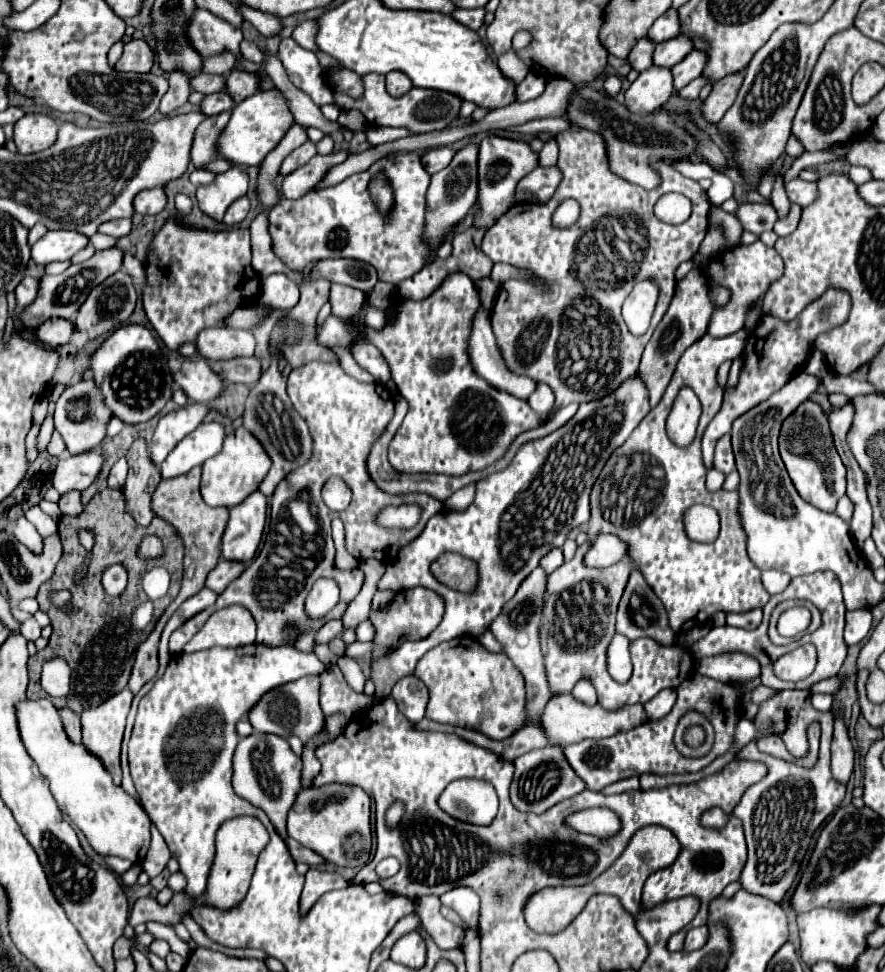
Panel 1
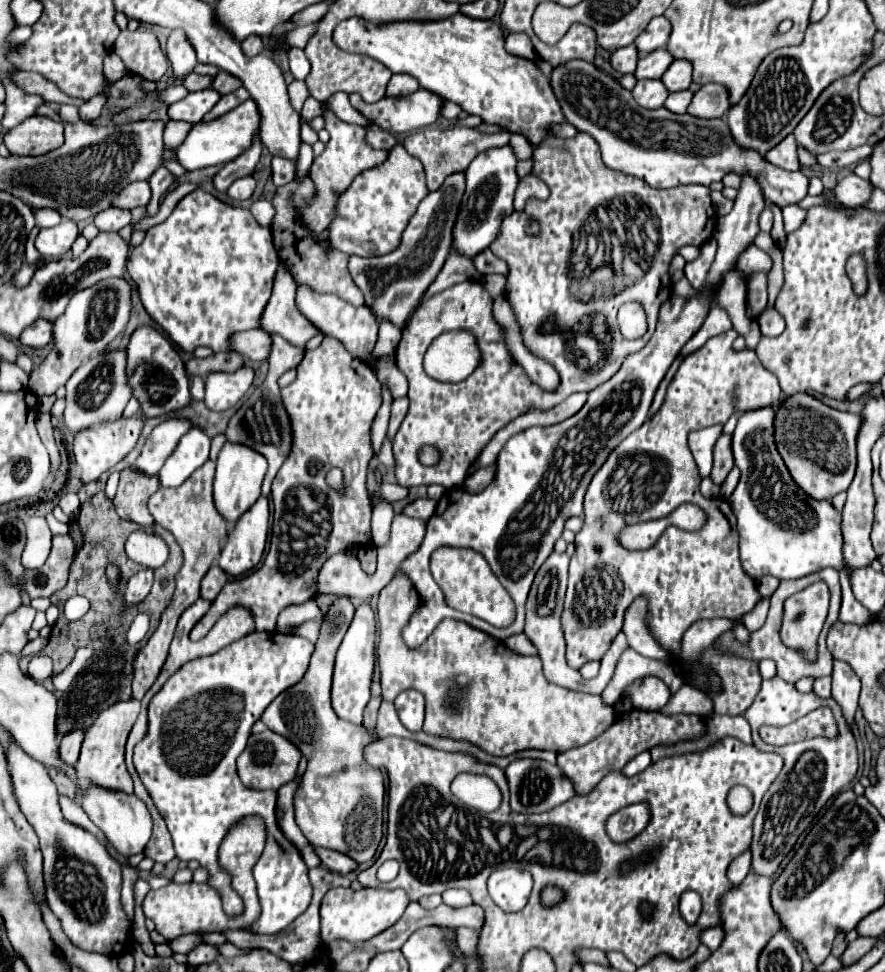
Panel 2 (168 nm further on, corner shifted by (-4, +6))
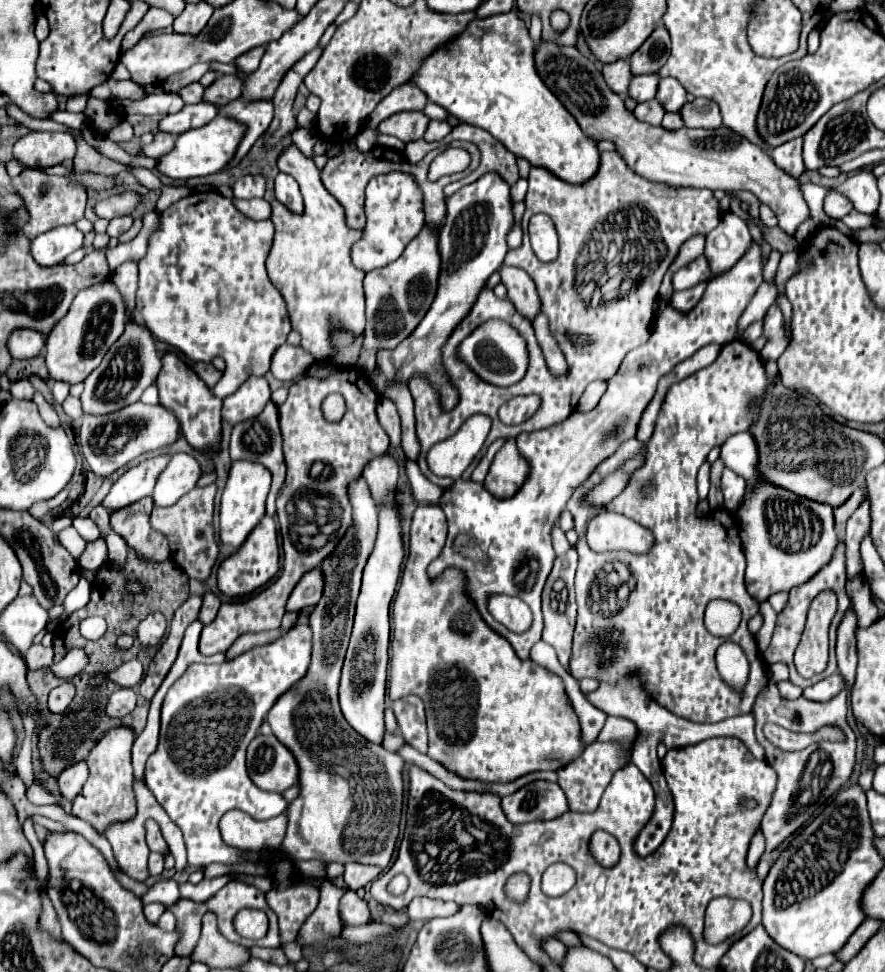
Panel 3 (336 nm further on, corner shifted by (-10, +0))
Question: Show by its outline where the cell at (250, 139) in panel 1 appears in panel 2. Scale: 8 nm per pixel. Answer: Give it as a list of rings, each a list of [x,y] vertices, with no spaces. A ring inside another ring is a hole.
[[[252,98],[236,106],[232,112],[212,120],[212,122],[198,122],[192,126],[192,132],[178,148],[178,162],[186,170],[198,170],[208,166],[222,166],[232,162],[232,158],[238,158],[252,146],[254,136],[260,132],[260,110]]]

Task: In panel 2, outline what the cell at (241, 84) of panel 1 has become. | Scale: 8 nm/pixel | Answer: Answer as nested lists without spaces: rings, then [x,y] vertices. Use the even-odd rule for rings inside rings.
[[[218,72],[214,78],[214,84],[212,84],[212,88],[218,90],[220,94],[230,94],[232,90],[238,90],[240,86],[242,86],[242,82],[228,72]]]

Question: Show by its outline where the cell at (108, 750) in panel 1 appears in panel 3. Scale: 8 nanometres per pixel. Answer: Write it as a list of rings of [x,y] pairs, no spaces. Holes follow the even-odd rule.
[[[114,728],[110,730],[90,752],[88,756],[88,780],[82,792],[72,802],[72,816],[94,826],[98,834],[104,834],[112,824],[132,820],[136,816],[136,800],[132,792],[131,749],[134,742],[134,732],[130,728]]]

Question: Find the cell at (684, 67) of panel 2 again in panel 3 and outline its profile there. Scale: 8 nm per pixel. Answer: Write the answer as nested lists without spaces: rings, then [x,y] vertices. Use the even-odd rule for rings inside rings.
[[[662,78],[660,84],[658,84],[656,100],[662,102],[666,112],[676,112],[686,102],[686,90],[682,88],[682,84],[678,80],[674,80],[674,78]]]

